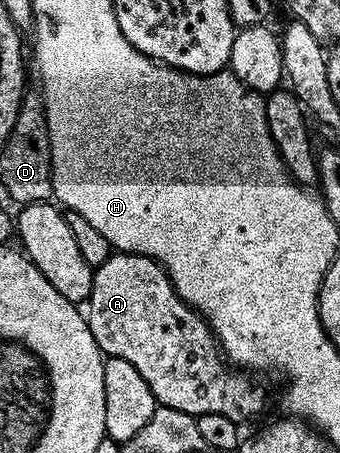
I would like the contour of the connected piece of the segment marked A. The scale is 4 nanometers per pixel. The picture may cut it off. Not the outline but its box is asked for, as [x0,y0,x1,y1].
[87,251,264,425]

